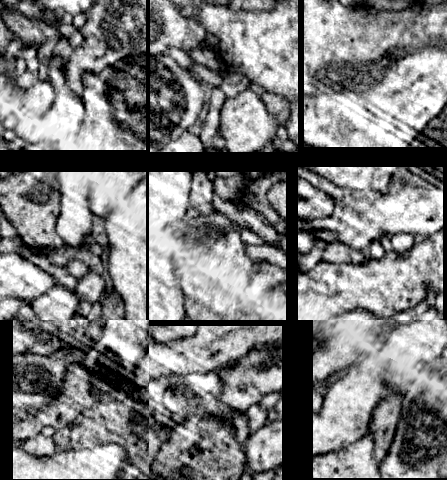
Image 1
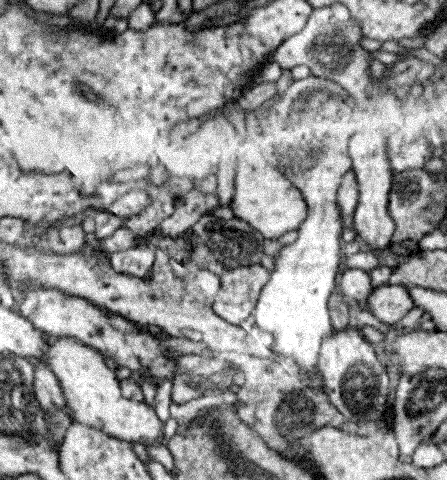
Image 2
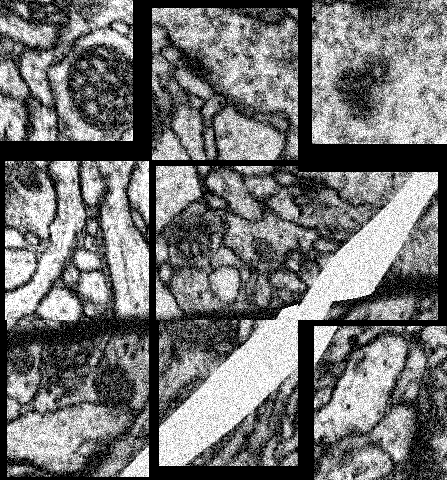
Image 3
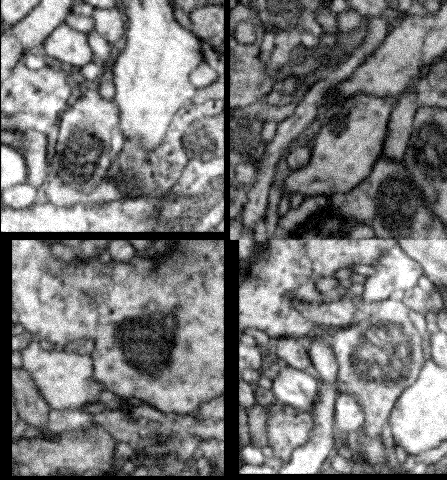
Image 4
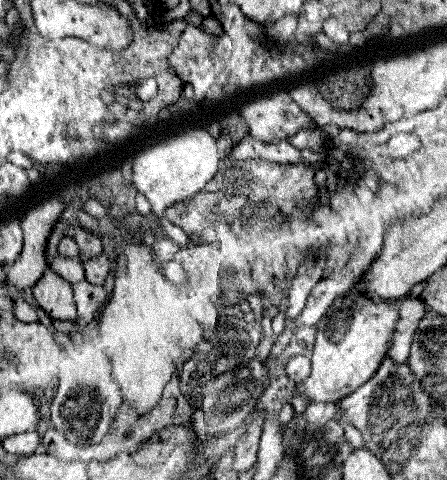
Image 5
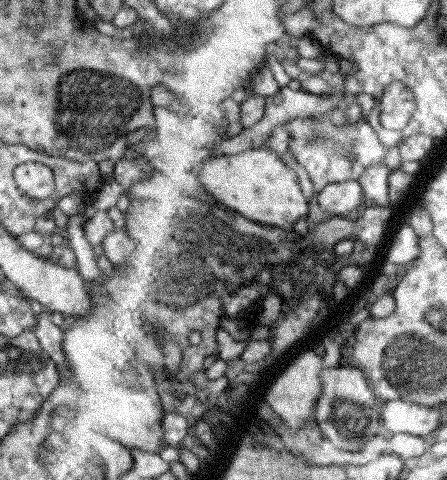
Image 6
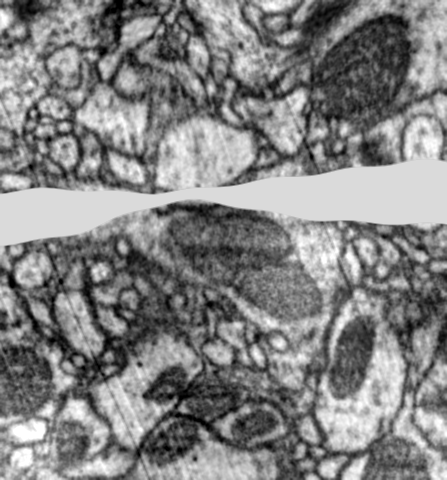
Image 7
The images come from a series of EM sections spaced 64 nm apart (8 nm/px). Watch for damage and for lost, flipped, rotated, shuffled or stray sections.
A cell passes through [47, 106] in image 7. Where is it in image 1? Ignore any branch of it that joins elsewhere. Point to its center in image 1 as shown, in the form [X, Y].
[41, 97]

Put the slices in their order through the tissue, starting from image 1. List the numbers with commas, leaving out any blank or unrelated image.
1, 2, 3, 4, 5, 6, 7

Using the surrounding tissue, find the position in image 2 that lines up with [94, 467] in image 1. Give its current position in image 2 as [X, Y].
[347, 454]

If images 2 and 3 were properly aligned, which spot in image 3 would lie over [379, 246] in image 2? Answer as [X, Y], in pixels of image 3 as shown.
[63, 246]

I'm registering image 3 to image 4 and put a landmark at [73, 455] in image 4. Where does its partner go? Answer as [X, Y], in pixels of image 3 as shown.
[271, 226]

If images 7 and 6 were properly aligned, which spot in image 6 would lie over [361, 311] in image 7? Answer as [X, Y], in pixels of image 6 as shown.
[107, 288]

